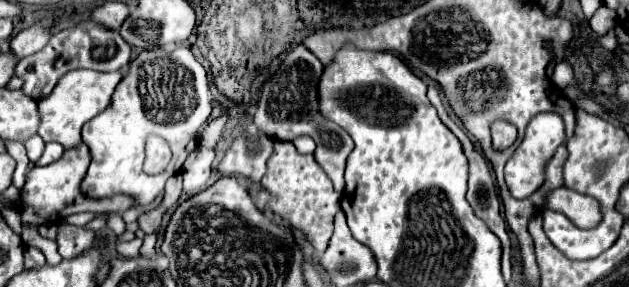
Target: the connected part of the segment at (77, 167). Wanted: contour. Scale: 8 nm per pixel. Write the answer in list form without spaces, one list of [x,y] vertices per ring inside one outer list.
[[[80,143],[72,149],[66,149],[64,155],[50,165],[30,167],[28,175],[26,175],[26,185],[20,193],[20,219],[22,219],[22,223],[40,227],[44,223],[62,221],[64,217],[80,213],[80,211],[92,211],[92,213],[100,215],[106,211],[124,213],[126,209],[136,207],[136,199],[132,199],[130,195],[116,195],[112,199],[88,199],[88,197],[84,197],[80,191],[80,183],[88,171],[88,163],[90,163],[88,147],[84,143]]]

